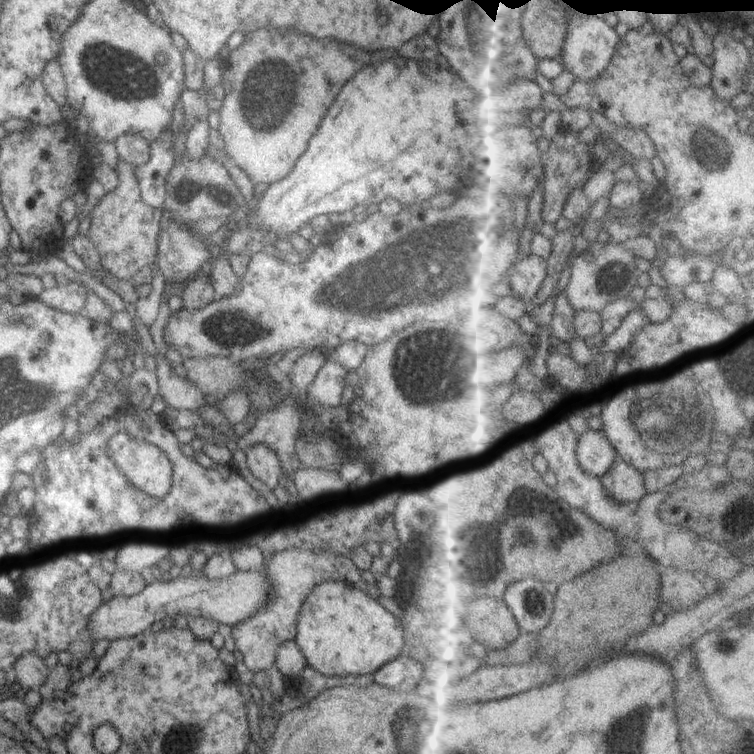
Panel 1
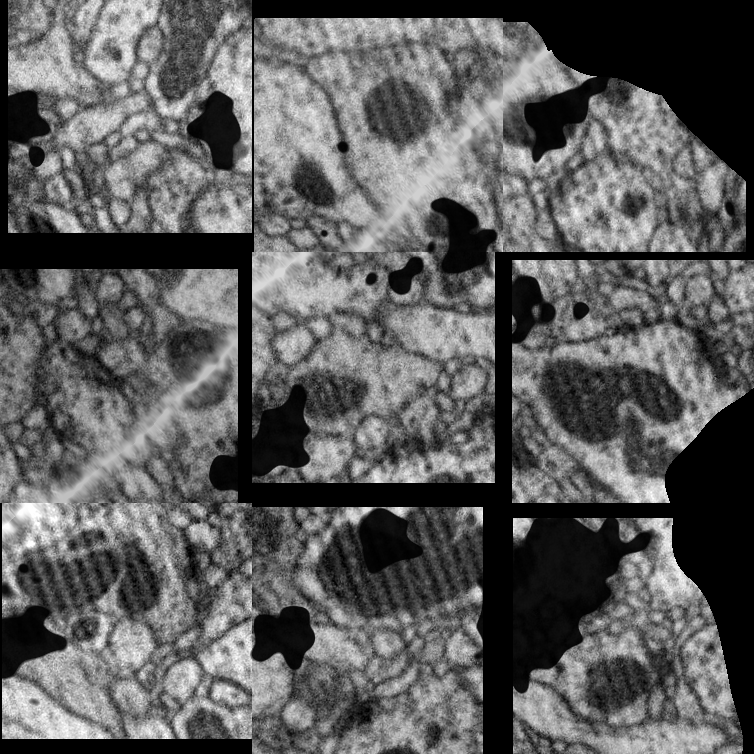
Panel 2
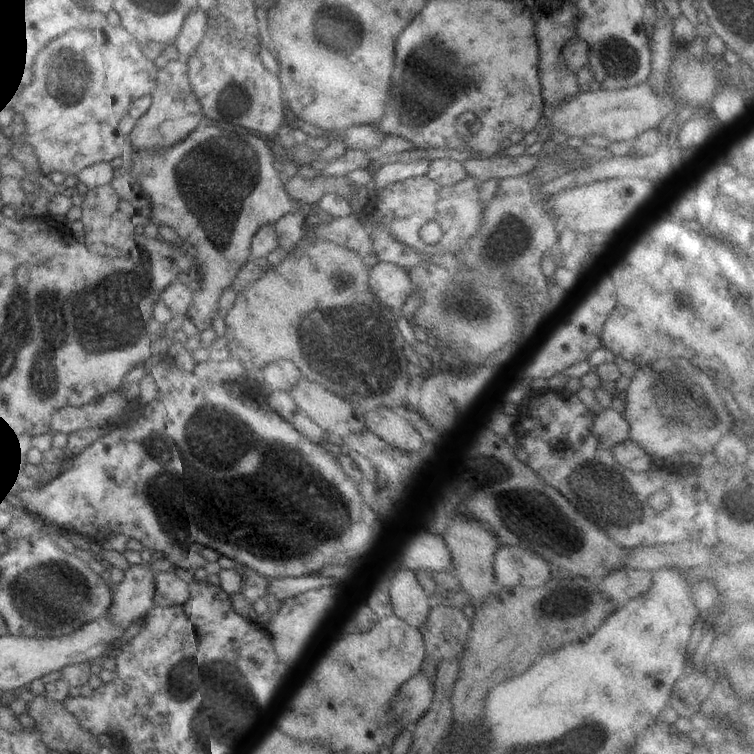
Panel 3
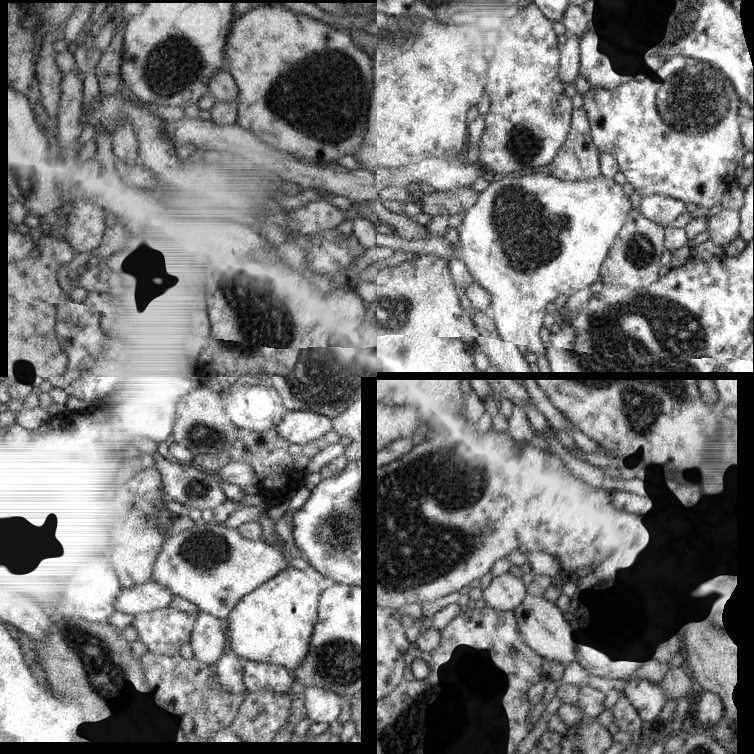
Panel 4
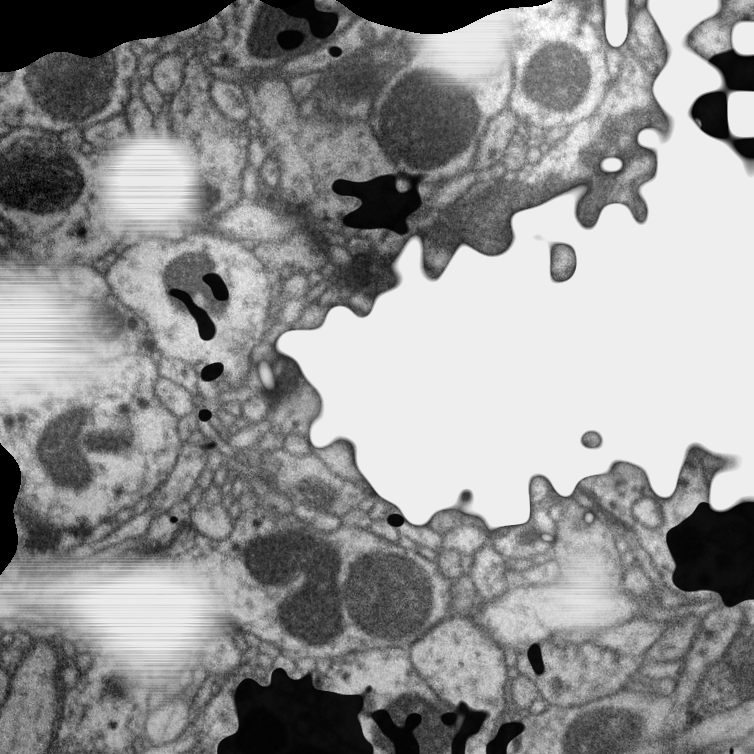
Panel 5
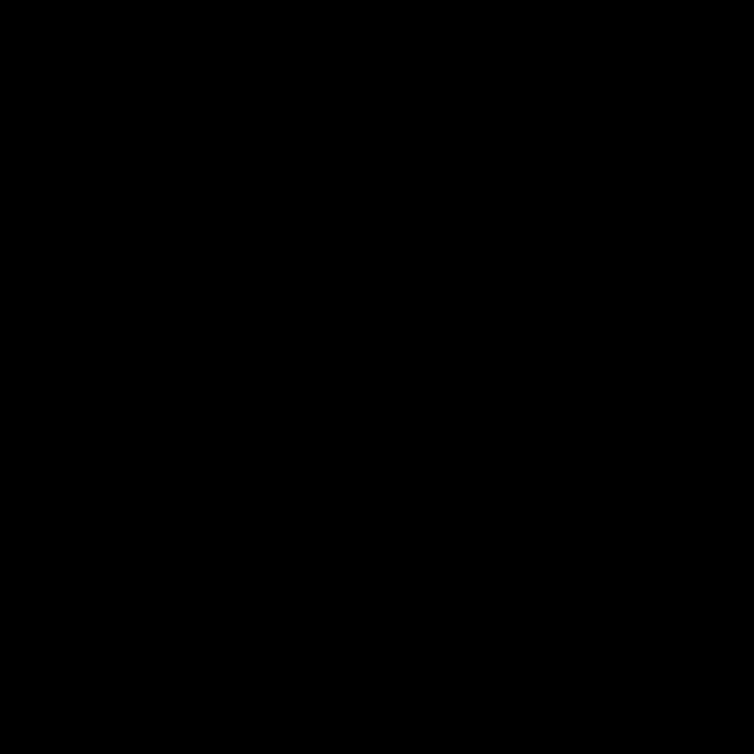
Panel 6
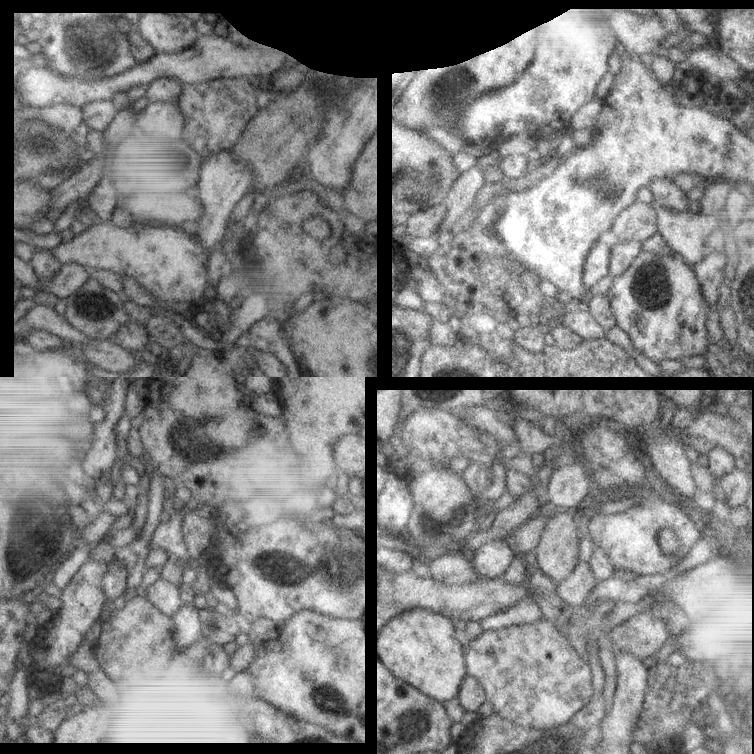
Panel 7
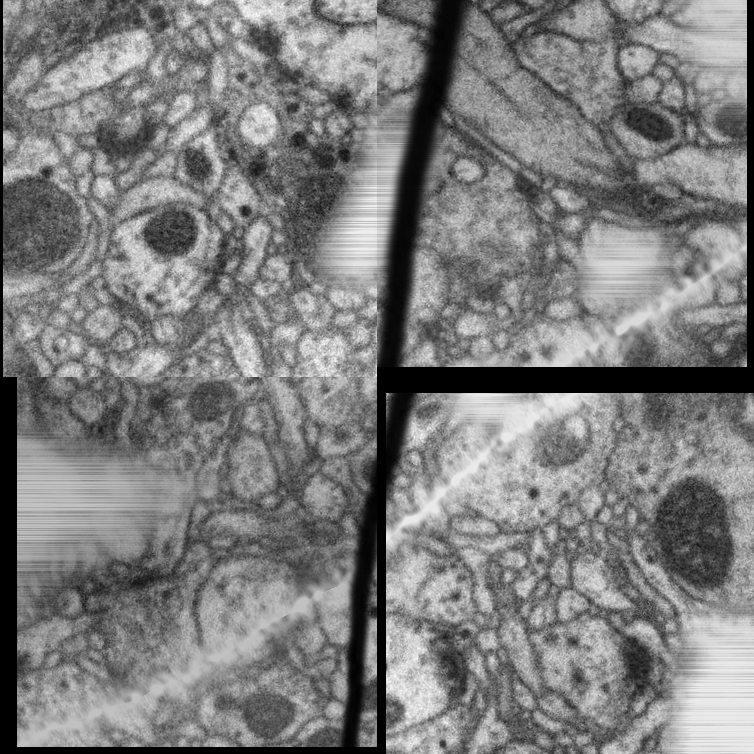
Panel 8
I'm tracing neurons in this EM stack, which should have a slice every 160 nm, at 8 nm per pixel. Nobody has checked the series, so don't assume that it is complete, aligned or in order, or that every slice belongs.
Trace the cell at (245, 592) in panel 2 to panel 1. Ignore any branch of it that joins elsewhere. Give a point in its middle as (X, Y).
(290, 576)

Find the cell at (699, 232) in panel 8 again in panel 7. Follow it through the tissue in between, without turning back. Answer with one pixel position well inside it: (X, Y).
(71, 277)

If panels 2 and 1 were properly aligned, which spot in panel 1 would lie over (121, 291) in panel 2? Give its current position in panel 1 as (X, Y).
(531, 273)

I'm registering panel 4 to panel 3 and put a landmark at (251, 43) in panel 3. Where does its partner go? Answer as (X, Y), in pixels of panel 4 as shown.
(499, 92)

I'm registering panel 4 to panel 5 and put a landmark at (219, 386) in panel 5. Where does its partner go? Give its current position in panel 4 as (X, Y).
(538, 326)

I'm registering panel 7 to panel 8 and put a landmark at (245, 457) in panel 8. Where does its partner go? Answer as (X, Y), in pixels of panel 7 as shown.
(564, 526)

